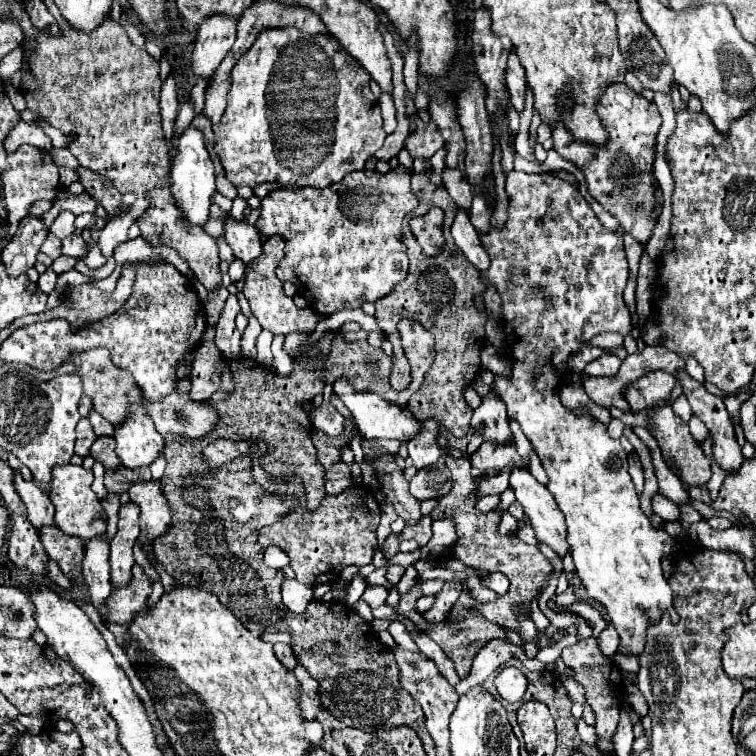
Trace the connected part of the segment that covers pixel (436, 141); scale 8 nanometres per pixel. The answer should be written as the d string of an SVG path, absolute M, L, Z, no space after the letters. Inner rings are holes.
M408 99L408 113L412 113L416 117L414 123L418 127L416 133L412 133L408 137L410 155L412 157L420 157L420 159L430 159L438 149L444 147L444 139L442 139L442 135L440 135L440 131L438 131L438 127L434 123L426 125L424 121L420 121L420 117L416 115L416 107L414 107L412 99ZM422 127L426 127L428 133L422 133Z

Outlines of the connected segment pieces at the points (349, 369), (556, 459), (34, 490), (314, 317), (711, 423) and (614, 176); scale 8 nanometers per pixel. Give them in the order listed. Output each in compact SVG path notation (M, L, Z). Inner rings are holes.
M334 331L334 341L332 341L332 353L328 355L326 359L326 383L332 383L336 381L340 375L346 375L350 379L350 383L360 389L360 391L368 391L368 393L376 393L384 399L390 399L390 401L396 401L400 405L406 405L408 397L402 397L402 393L394 391L390 387L390 367L392 367L392 361L390 357L386 357L380 349L374 349L368 345L368 341L354 341L354 343L346 343L340 335L340 331ZM368 363L376 363L374 369L368 367Z
M512 171L512 177L506 179L506 193L510 205L504 229L490 229L490 233L480 235L492 259L490 269L482 273L482 277L484 283L492 283L502 297L502 317L506 319L502 325L508 335L504 351L512 359L512 379L496 375L494 389L506 403L508 417L520 423L550 477L548 489L566 517L570 553L588 597L606 607L620 635L620 651L638 657L644 651L650 625L660 623L664 613L670 615L672 623L678 621L678 613L674 613L672 607L672 589L662 575L662 557L672 553L674 539L664 529L654 529L650 519L642 513L638 493L628 475L628 457L620 441L612 439L606 425L594 421L588 411L576 417L574 411L560 403L560 379L566 359L578 353L598 333L632 331L632 317L622 299L628 281L624 241L598 221L574 185L552 173L528 175Z
M16 473L16 491L22 497L28 509L28 521L40 531L42 525L56 525L54 523L54 505L46 493L42 493L34 481L24 481Z
M274 235L264 241L264 253L258 257L258 261L254 261L254 265L250 265L246 269L246 285L244 285L244 295L250 303L250 309L254 313L254 317L260 321L260 325L264 329L268 329L274 335L288 335L288 333L314 333L316 325L322 317L318 317L318 313L314 313L314 309L306 307L306 309L298 309L292 301L292 297L284 295L282 291L282 283L278 281L274 269L278 267L280 259L284 253L284 238L280 235Z
M676 371L674 377L682 383L684 395L694 411L694 417L704 421L708 427L708 433L712 437L712 455L718 463L718 467L724 473L730 473L730 469L738 469L742 465L744 457L740 451L740 445L736 441L736 433L730 421L730 415L724 407L724 401L712 393L708 393L702 383L694 381L686 371Z
M626 83L610 85L602 95L602 103L596 109L604 129L610 133L610 141L604 147L576 143L574 137L570 137L570 133L564 129L564 125L558 125L552 131L554 149L562 157L570 159L576 167L580 167L588 183L588 193L620 221L626 233L634 235L644 245L656 227L652 219L654 209L652 163L656 133L662 125L660 113L654 101L646 101L642 95L636 95L626 87Z

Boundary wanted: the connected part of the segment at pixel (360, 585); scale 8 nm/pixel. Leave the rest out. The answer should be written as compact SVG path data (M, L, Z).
M356 576L348 587L346 603L350 606L356 603L365 591L365 587L367 587L365 577Z

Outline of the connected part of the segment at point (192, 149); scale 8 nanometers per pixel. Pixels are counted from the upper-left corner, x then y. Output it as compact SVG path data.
M188 127L186 133L174 141L176 147L176 157L172 159L172 171L170 171L170 181L172 181L172 197L174 203L178 205L178 209L182 211L184 219L190 225L204 225L210 219L210 203L212 203L212 195L216 191L216 183L214 183L214 165L208 157L208 151L204 147L202 141L202 131Z

